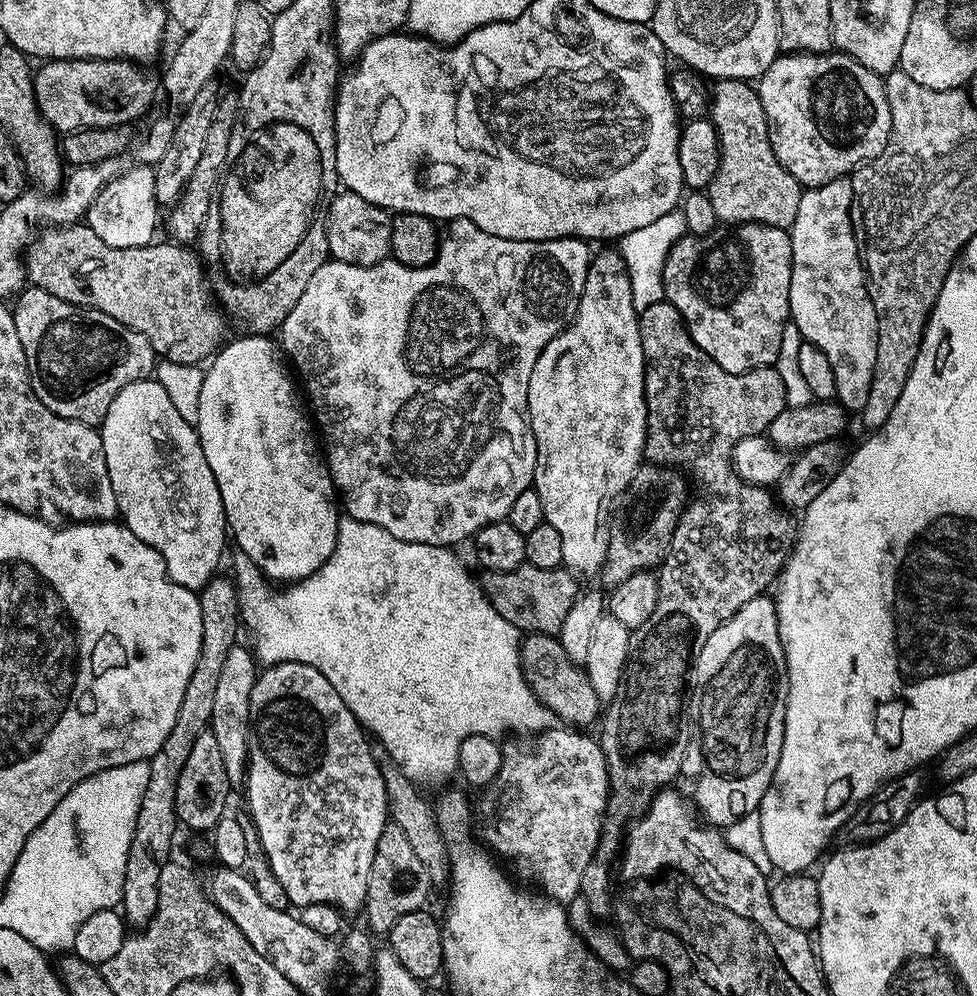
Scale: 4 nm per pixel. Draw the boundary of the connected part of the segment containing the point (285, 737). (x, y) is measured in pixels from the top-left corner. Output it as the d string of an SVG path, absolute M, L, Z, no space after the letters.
M280 660L273 668L268 668L259 673L256 685L252 687L250 694L250 751L248 754L248 766L246 777L248 785L244 788L244 796L248 799L248 812L256 823L256 832L260 835L260 844L264 847L263 855L266 857L268 866L275 874L279 885L279 891L285 893L287 898L301 908L306 905L328 904L340 909L341 913L356 912L365 907L368 895L366 886L369 884L371 863L374 860L374 852L377 850L378 839L382 830L390 823L388 800L385 781L376 765L373 756L373 745L368 745L369 737L365 729L357 722L352 709L338 698L336 691L326 682L326 678L314 666L299 664L293 660Z

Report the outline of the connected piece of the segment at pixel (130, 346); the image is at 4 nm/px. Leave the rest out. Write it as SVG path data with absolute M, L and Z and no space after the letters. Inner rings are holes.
M28 286L19 293L20 301L14 304L16 333L22 342L22 350L28 363L28 379L32 386L32 395L49 408L55 416L67 420L81 420L93 426L103 421L110 402L130 382L141 375L144 359L150 353L150 345L144 337L122 322L110 318L93 308L80 308L70 302L56 298L46 290Z

